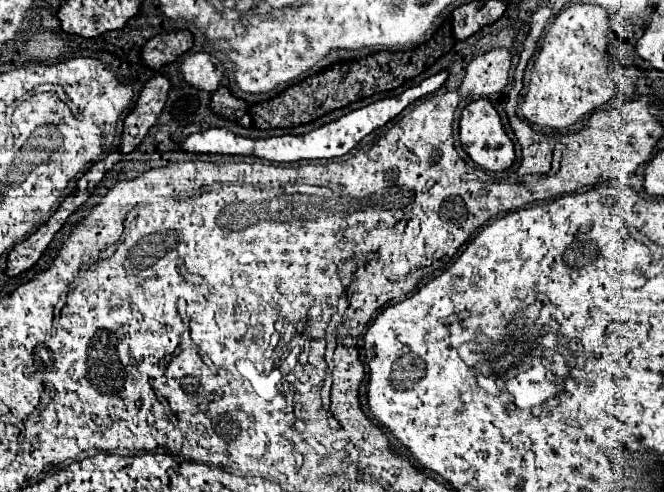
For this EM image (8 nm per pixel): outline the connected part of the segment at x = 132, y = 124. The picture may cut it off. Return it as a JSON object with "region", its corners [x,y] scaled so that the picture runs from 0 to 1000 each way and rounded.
{"region":[[[235,150],[220,167],[205,207],[205,220],[187,244],[184,297],[181,297],[187,309],[199,309],[223,272],[223,264],[235,252],[250,211],[253,183],[256,183],[256,159],[250,150]]]}

